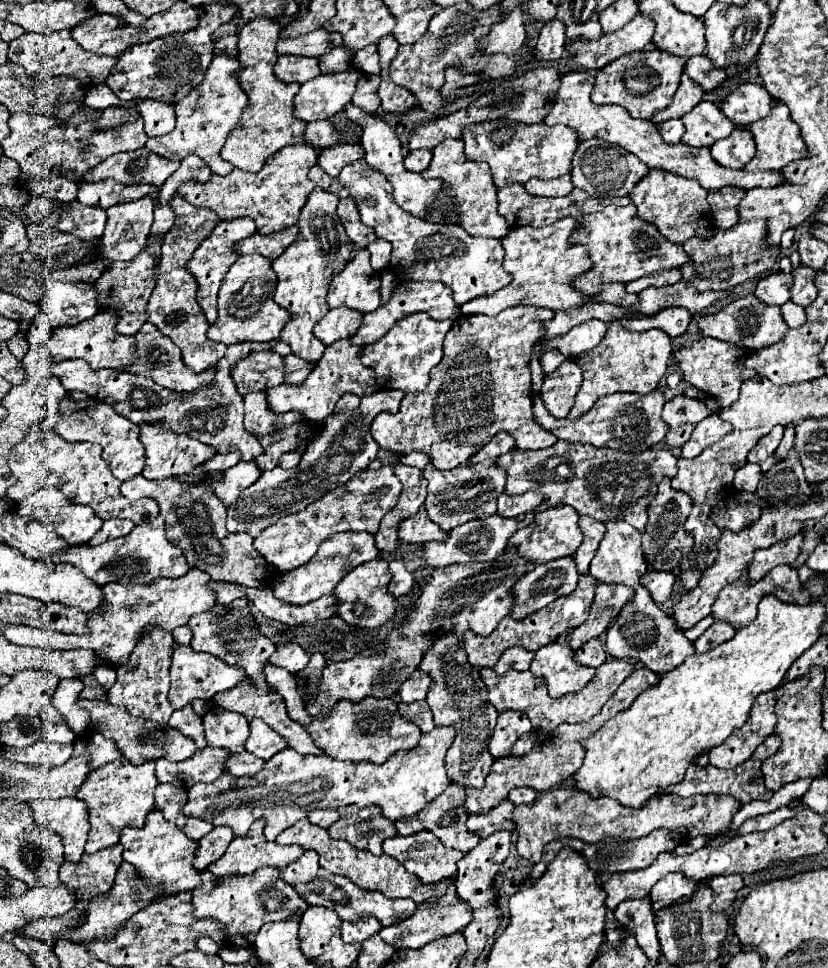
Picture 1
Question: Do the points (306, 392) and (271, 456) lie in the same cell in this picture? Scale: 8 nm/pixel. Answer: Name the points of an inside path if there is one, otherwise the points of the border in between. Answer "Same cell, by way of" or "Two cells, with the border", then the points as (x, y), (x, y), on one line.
Two cells, with the border (267, 390), (269, 407), (272, 408), (273, 411), (276, 411), (277, 413), (300, 411), (306, 417), (306, 420)

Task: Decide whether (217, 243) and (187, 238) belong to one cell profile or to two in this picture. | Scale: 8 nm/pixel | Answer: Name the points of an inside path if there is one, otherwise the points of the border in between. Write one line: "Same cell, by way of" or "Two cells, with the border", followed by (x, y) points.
Two cells, with the border (196, 295), (198, 283), (195, 276), (188, 270), (188, 262), (193, 258), (194, 252), (201, 246), (201, 243), (212, 235), (213, 229), (222, 220)

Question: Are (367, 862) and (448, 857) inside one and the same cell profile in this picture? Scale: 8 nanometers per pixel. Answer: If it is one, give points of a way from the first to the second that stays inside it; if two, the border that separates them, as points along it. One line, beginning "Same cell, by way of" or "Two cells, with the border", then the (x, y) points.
Two cells, with the border (383, 853), (397, 859), (409, 873), (417, 875), (426, 884), (435, 884), (446, 880)

